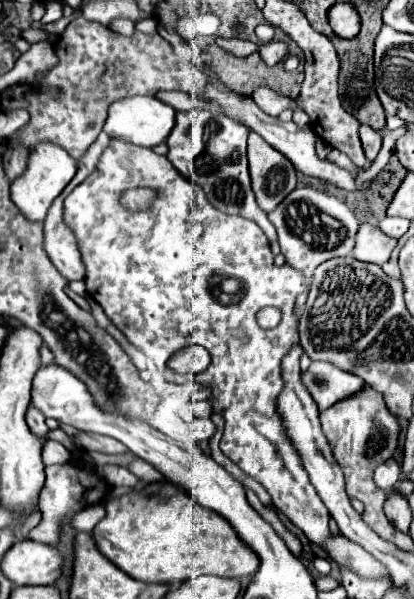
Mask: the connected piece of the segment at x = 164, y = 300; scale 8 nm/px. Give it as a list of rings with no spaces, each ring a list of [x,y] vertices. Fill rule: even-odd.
[[[122,140],[110,142],[94,174],[78,184],[64,200],[64,222],[80,242],[82,258],[86,262],[84,280],[88,294],[104,308],[114,326],[120,328],[136,348],[156,360],[156,366],[164,372],[166,380],[182,382],[182,376],[172,374],[166,366],[174,352],[190,344],[200,344],[210,352],[212,364],[202,374],[194,376],[194,380],[212,390],[212,412],[220,414],[226,422],[220,450],[240,470],[258,480],[270,494],[274,506],[294,526],[298,526],[308,540],[320,544],[338,564],[350,564],[358,574],[368,578],[388,574],[388,570],[362,546],[350,542],[342,534],[332,540],[328,528],[330,512],[324,502],[320,502],[302,466],[302,458],[298,458],[298,450],[286,434],[284,418],[280,416],[276,402],[284,386],[282,358],[300,344],[294,300],[306,290],[306,278],[292,266],[274,264],[270,242],[260,226],[240,216],[222,214],[206,200],[206,194],[198,184],[178,174],[166,156],[158,156],[150,148],[140,148]],[[136,186],[148,186],[158,192],[158,198],[148,212],[132,214],[118,206],[118,196]],[[264,306],[276,306],[282,310],[282,320],[274,330],[264,330],[256,322],[256,312]]]

